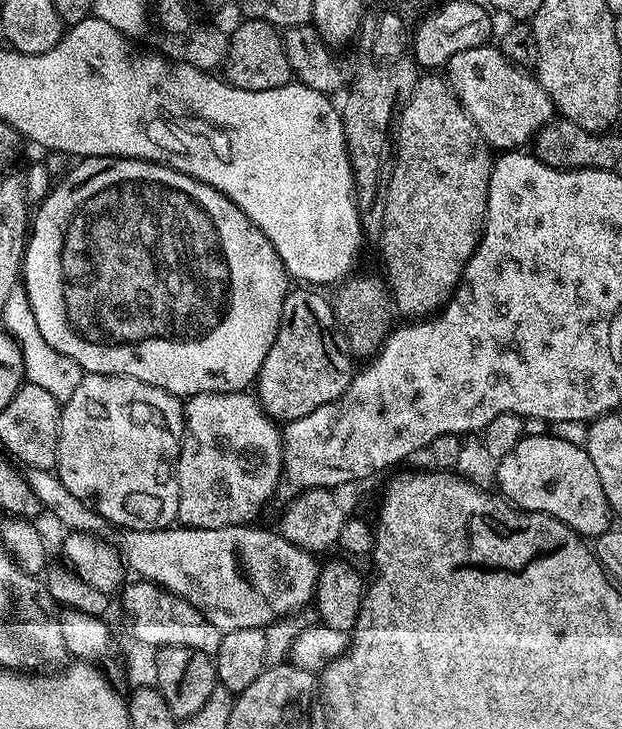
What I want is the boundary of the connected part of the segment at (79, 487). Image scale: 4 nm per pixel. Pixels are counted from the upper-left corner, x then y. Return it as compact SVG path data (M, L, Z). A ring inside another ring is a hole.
M85 374L82 382L78 382L78 390L63 401L60 414L60 441L58 442L58 458L54 469L60 477L62 486L74 494L74 498L91 506L101 521L109 520L118 524L122 530L147 530L149 528L167 528L177 523L178 498L180 482L176 479L176 461L180 458L180 441L184 439L184 405L181 397L171 396L158 386L150 386L146 382L138 382L129 376L93 376Z

